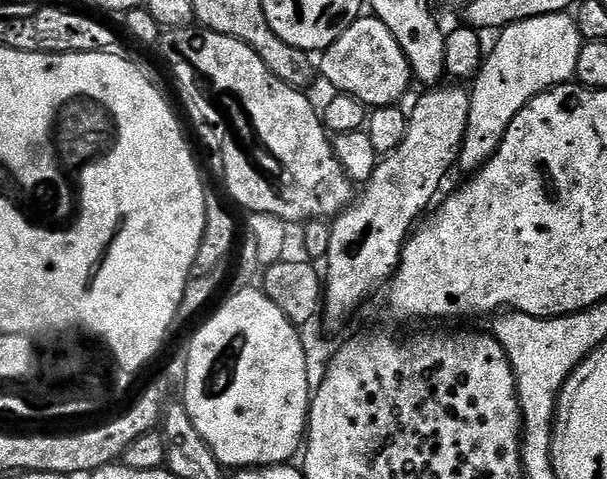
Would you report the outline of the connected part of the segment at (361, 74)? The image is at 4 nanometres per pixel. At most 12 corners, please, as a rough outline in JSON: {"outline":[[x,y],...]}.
{"outline":[[358,17],[320,74],[368,108],[401,103],[412,86],[396,36]]}

